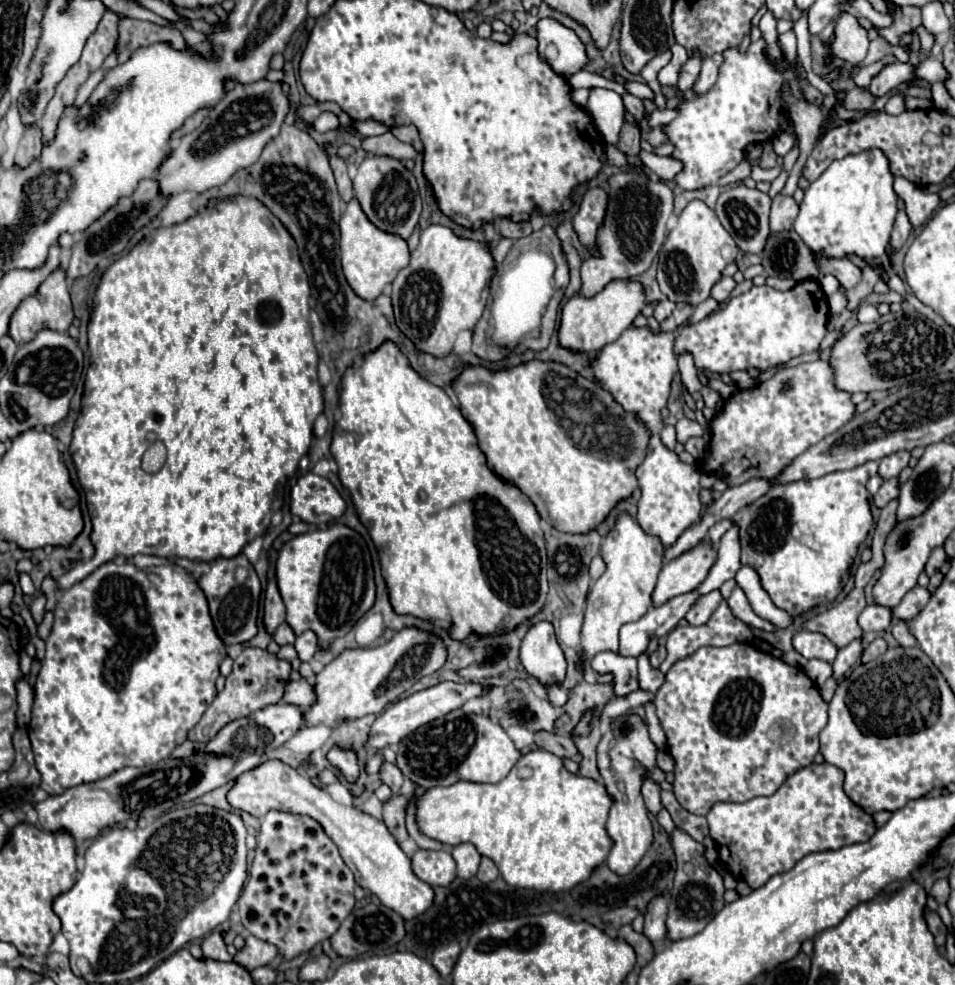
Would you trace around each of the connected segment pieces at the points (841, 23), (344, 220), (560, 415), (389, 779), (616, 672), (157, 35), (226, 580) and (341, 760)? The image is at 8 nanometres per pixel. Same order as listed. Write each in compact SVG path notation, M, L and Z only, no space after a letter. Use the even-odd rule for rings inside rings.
M840 12L836 16L836 38L832 44L834 56L846 60L848 64L860 64L868 52L868 32L860 26L858 18L848 12Z
M352 198L346 204L346 210L340 218L340 248L342 248L342 270L352 286L352 290L364 298L364 300L374 300L384 292L384 286L392 282L398 274L400 268L408 266L410 262L410 250L404 238L396 238L396 234L384 234L378 226L372 226L368 222L360 202Z
M530 360L530 362L524 362L524 364L518 364L518 366L508 366L508 368L502 368L502 370L488 370L484 366L472 366L472 364L466 364L464 370L454 378L452 382L452 390L456 392L458 396L458 402L460 402L460 412L464 414L464 418L470 422L470 426L474 428L474 434L478 438L478 446L480 450L486 454L488 458L488 466L500 476L504 478L506 482L518 486L536 506L538 514L550 524L554 526L556 530L560 532L570 532L570 534L584 534L588 530L594 530L606 516L608 512L614 508L614 504L626 496L632 494L632 490L638 486L636 484L636 476L634 476L634 470L642 464L644 456L648 454L648 430L644 428L642 422L636 420L634 414L626 412L620 404L614 402L614 398L604 390L600 388L596 382L592 380L586 380L582 378L580 374L576 374L574 370L570 370L566 364L560 364L560 362L542 362L542 360Z
M384 762L378 776L380 776L380 780L382 780L384 784L388 784L388 786L392 788L394 794L400 792L400 788L402 788L402 784L404 784L404 776L400 774L400 768L398 768L398 766Z
M600 652L590 660L590 668L596 674L612 674L612 690L614 696L628 696L630 692L638 690L638 676L636 676L636 658L624 658L616 652Z
M122 18L118 24L118 30L120 30L120 38L116 46L118 62L126 62L136 48L150 46L154 42L170 42L178 50L186 46L180 30L170 28L170 26L160 26L154 22Z
M238 554L236 558L224 560L218 558L210 564L210 572L204 574L198 582L198 586L204 590L204 596L208 600L210 616L216 628L216 634L224 642L224 646L232 644L242 644L248 642L258 634L258 604L260 604L260 580L248 562L244 554ZM236 568L244 568L248 572L248 578L244 582L236 582L234 572Z
M332 746L328 750L328 762L338 768L338 772L342 774L342 778L346 782L356 782L360 776L360 764L358 764L358 754L352 746Z

